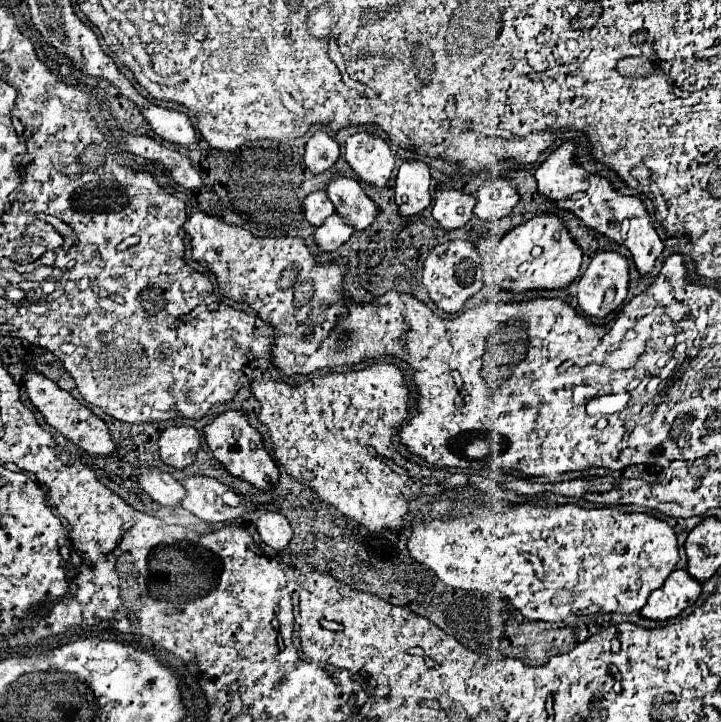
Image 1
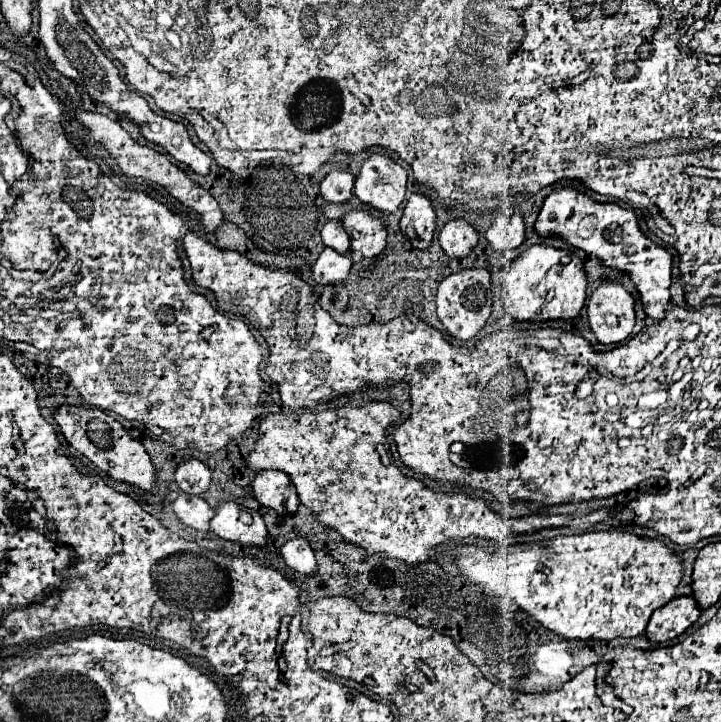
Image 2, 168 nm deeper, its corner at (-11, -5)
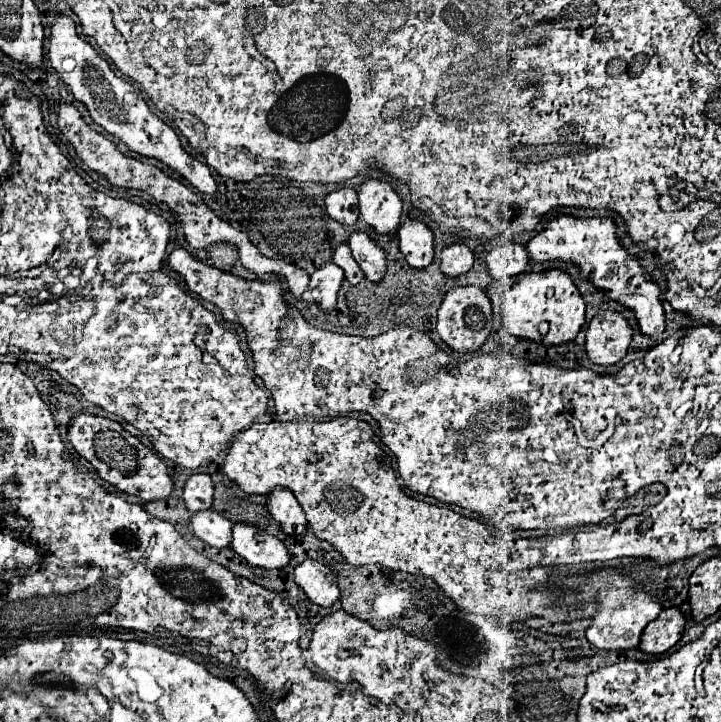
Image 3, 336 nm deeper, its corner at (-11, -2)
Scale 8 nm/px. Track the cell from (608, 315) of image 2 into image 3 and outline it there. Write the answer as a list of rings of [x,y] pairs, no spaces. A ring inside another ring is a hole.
[[[603,311],[597,313],[587,329],[587,355],[593,363],[613,365],[621,361],[629,349],[633,329],[623,313]]]

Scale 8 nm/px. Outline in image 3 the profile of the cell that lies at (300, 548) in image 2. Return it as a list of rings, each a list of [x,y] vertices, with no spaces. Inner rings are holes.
[[[309,557],[295,565],[293,577],[295,583],[307,593],[307,597],[321,607],[331,607],[339,599],[335,575],[325,563],[319,563]]]

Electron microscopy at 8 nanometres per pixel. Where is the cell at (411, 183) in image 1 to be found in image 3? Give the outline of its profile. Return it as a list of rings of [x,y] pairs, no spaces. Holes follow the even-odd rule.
[[[407,217],[401,221],[397,229],[397,237],[401,243],[401,251],[407,263],[415,269],[427,267],[433,261],[435,247],[433,247],[433,231],[417,217]]]

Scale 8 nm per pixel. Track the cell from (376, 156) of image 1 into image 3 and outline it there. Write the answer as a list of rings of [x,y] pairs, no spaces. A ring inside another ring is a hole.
[[[365,179],[359,187],[361,219],[377,233],[391,233],[401,221],[401,193],[393,183],[383,179]]]

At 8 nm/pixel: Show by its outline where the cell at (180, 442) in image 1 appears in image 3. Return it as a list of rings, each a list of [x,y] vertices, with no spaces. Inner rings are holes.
[[[193,473],[185,487],[183,487],[183,499],[187,509],[193,511],[201,511],[201,509],[209,509],[211,501],[213,501],[213,481],[207,473]]]

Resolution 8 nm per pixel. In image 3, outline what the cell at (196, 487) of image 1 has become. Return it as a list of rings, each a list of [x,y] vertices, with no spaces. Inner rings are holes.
[[[233,523],[231,549],[247,563],[265,569],[283,569],[289,563],[285,545],[253,523]]]

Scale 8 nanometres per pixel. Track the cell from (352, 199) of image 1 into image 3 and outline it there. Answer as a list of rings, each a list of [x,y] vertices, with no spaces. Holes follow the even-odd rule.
[[[353,231],[349,237],[349,247],[367,279],[371,281],[383,279],[383,271],[385,271],[383,247],[379,247],[365,231]]]

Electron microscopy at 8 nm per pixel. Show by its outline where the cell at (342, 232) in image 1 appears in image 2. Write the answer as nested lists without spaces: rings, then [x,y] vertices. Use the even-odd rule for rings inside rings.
[[[325,248],[321,252],[321,256],[317,258],[317,262],[313,264],[311,278],[323,286],[343,282],[343,278],[347,278],[347,274],[349,274],[351,264],[353,264],[351,254],[339,254],[331,248]]]

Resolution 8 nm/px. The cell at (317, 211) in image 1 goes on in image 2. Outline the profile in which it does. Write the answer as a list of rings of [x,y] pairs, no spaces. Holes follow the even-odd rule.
[[[327,222],[321,230],[321,238],[323,238],[323,244],[327,248],[333,248],[337,252],[351,252],[351,246],[349,246],[349,236],[347,232],[343,230],[341,222]]]

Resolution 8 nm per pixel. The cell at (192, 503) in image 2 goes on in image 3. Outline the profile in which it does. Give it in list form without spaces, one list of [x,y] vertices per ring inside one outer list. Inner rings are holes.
[[[203,509],[197,511],[195,515],[191,515],[191,525],[195,535],[209,543],[211,547],[229,547],[231,543],[231,527],[233,523],[229,519],[225,519],[223,515],[219,515],[213,509]]]

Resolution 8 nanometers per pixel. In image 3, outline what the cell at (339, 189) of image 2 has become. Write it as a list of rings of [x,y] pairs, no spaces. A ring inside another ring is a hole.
[[[339,187],[331,193],[327,193],[325,207],[333,219],[341,221],[343,225],[353,225],[359,217],[357,191],[353,187]]]

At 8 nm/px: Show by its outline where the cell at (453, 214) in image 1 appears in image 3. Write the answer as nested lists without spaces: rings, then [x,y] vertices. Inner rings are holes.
[[[451,243],[441,251],[441,271],[445,275],[461,275],[473,265],[473,251],[465,243]]]

